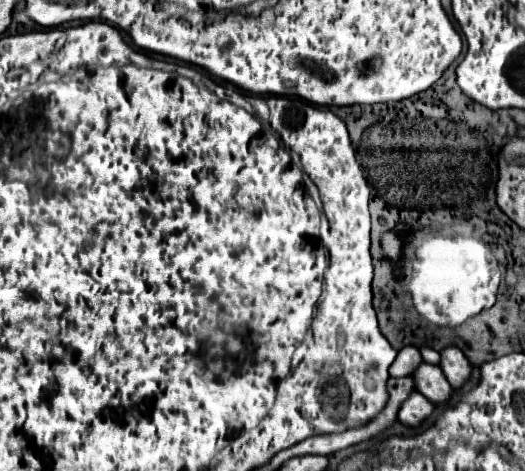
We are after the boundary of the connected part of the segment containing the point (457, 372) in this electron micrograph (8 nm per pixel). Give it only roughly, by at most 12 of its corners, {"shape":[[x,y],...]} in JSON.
{"shape":[[460,348],[440,352],[440,368],[454,388],[470,376]]}

